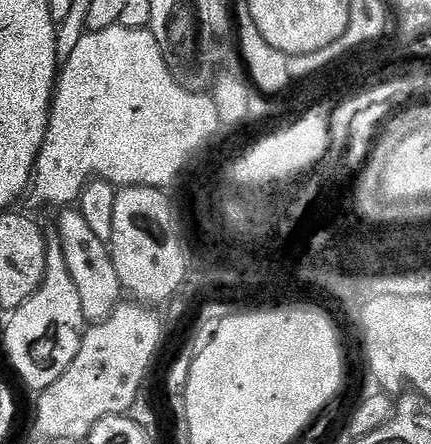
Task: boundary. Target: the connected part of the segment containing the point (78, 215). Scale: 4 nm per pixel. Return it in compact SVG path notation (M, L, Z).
M66 207L62 212L65 213L57 220L57 232L61 235L59 243L63 258L67 258L67 270L79 290L79 302L83 302L85 319L89 322L106 320L123 300L123 287L115 272L110 246L103 238L95 238L91 226L87 226L83 214L76 207Z

